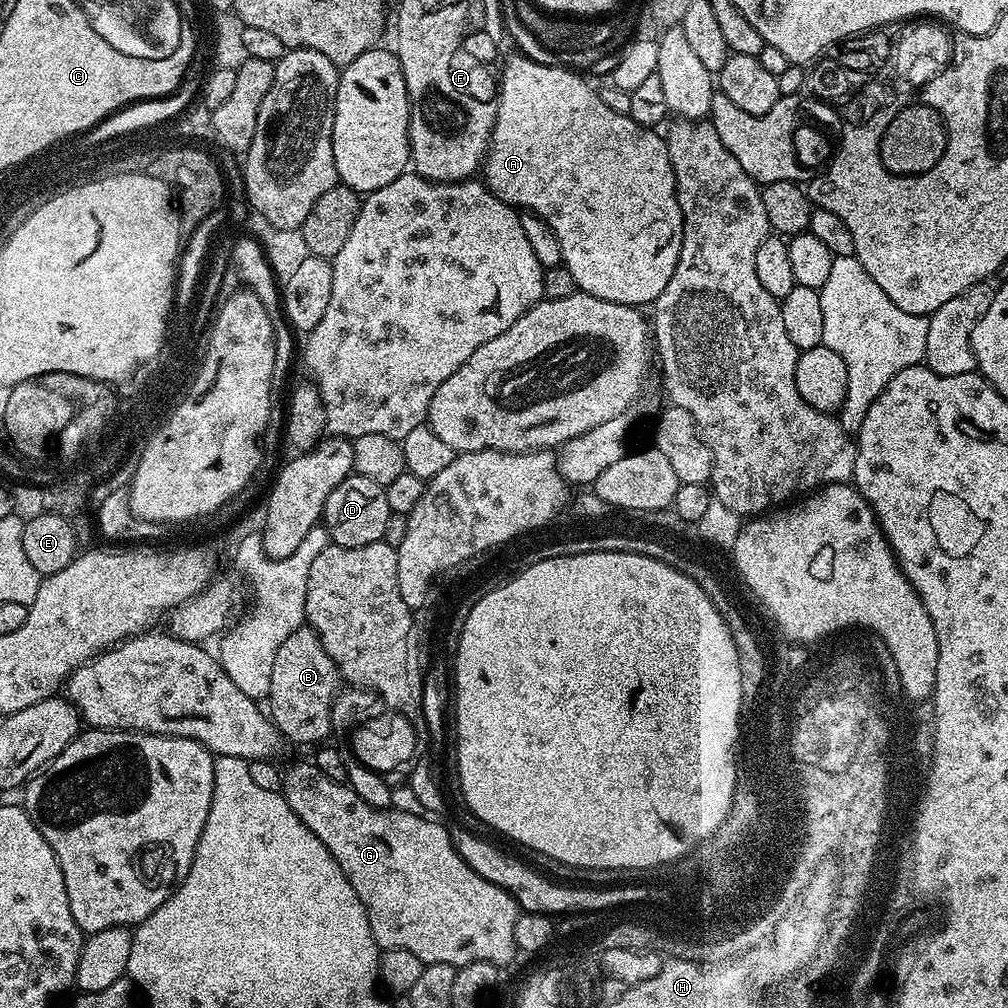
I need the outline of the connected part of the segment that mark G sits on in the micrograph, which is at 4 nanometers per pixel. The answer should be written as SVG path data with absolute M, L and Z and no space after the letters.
M315 762L290 765L284 776L282 795L300 821L320 839L320 846L330 850L338 866L342 866L366 910L370 930L381 949L410 950L410 954L424 965L457 966L479 960L504 966L512 952L517 951L514 942L514 922L518 915L516 900L506 890L486 882L486 878L470 870L452 845L452 832L444 829L439 819L406 813L391 806L370 806L362 802L347 783L326 778Z

